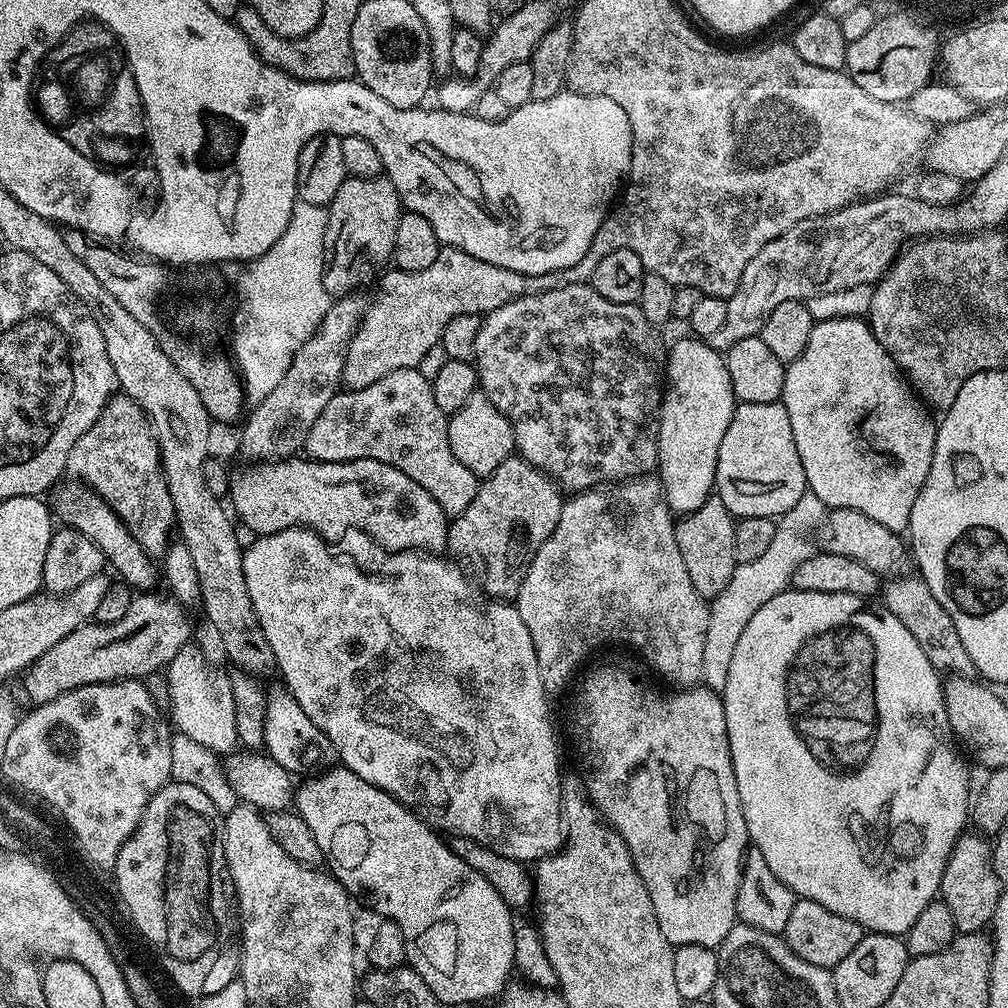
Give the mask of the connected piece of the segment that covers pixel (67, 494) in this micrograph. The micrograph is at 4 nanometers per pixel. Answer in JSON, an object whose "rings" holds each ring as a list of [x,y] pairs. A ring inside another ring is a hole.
{"rings":[[[83,482],[61,483],[55,489],[56,497],[50,500],[50,508],[57,521],[65,520],[84,536],[95,541],[109,565],[113,564],[121,572],[123,583],[136,590],[152,590],[158,580],[158,564],[147,550],[134,538],[134,534],[118,518],[116,511],[98,493]],[[61,487],[61,488],[60,488]],[[60,488],[60,489],[59,489]],[[140,588],[140,589],[139,589]]]}

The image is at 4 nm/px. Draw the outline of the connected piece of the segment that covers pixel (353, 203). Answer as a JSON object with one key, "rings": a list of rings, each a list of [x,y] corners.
{"rings":[[[381,174],[374,178],[349,176],[342,182],[342,186],[338,186],[338,194],[334,194],[327,209],[328,225],[324,239],[324,288],[329,297],[339,298],[355,293],[359,289],[356,287],[371,274],[372,268],[378,267],[383,260],[387,261],[391,257],[394,250],[394,234],[398,234],[402,205],[394,182],[390,182],[387,175]]]}

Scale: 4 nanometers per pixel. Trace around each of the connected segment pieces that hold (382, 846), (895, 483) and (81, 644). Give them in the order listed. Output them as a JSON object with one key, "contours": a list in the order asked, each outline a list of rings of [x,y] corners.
{"contours":[[[[343,766],[332,768],[329,772],[322,773],[321,776],[314,775],[316,774],[309,775],[307,777],[309,780],[297,787],[294,810],[300,815],[302,822],[306,822],[306,826],[310,826],[310,831],[314,833],[314,838],[318,841],[325,861],[329,865],[332,863],[331,875],[339,880],[349,897],[356,899],[357,896],[358,899],[365,900],[377,912],[377,917],[393,920],[402,930],[402,938],[406,942],[406,954],[408,955],[407,963],[419,974],[422,982],[426,982],[426,986],[430,986],[430,990],[440,1000],[441,1005],[476,1004],[479,1000],[490,999],[489,1001],[491,1001],[493,998],[499,997],[509,983],[508,975],[514,972],[516,928],[514,923],[512,924],[513,909],[509,908],[507,902],[498,894],[498,890],[494,890],[494,886],[490,882],[486,882],[486,878],[482,878],[482,874],[478,874],[478,870],[474,870],[474,866],[468,866],[462,858],[458,858],[458,854],[454,854],[451,843],[447,839],[443,840],[440,837],[443,835],[429,824],[427,819],[421,818],[408,805],[402,804],[392,797],[389,792],[375,788],[370,782],[358,778],[356,772],[351,772],[349,768]]],[[[859,316],[815,321],[810,342],[806,342],[806,350],[800,355],[799,368],[798,443],[808,491],[824,503],[825,509],[858,510],[866,518],[882,522],[886,530],[907,533],[914,498],[918,498],[934,458],[938,424],[932,421],[933,413],[910,387],[894,358],[874,338],[867,319]]],[[[140,594],[137,595],[131,602],[130,606],[126,610],[126,614],[122,614],[122,618],[118,618],[118,622],[113,624],[98,624],[95,622],[89,622],[83,624],[78,630],[74,630],[70,634],[66,634],[66,638],[62,638],[62,642],[58,642],[54,646],[50,646],[50,650],[46,650],[46,654],[42,654],[42,658],[38,658],[33,662],[29,668],[23,673],[22,679],[24,679],[24,696],[29,700],[29,705],[35,706],[38,704],[45,704],[50,702],[54,698],[58,698],[63,692],[69,692],[72,688],[81,688],[87,684],[105,684],[111,680],[127,680],[129,678],[148,678],[151,672],[167,669],[169,662],[172,661],[178,654],[178,650],[182,650],[182,646],[186,646],[193,639],[192,636],[192,624],[188,621],[189,614],[186,608],[179,603],[179,601],[172,598],[171,595],[164,594],[164,596],[152,596],[156,594]]]]}

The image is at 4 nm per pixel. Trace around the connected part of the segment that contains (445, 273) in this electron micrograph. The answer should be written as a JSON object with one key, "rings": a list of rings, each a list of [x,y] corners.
{"rings":[[[447,246],[441,247],[438,258],[426,270],[391,271],[382,280],[381,296],[367,305],[359,328],[344,350],[342,384],[345,389],[370,386],[370,382],[378,382],[378,378],[386,378],[394,370],[419,368],[428,351],[439,345],[446,322],[458,318],[458,314],[487,314],[517,296],[554,290],[566,282],[562,272],[551,276],[523,276]]]}

